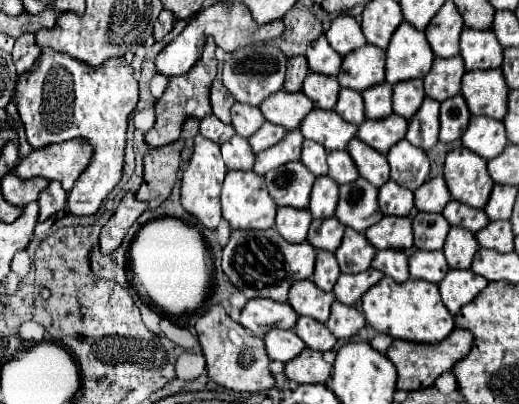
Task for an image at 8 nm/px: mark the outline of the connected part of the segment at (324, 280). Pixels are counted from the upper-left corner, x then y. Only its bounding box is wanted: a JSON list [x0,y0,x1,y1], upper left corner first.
[313,250,339,290]

